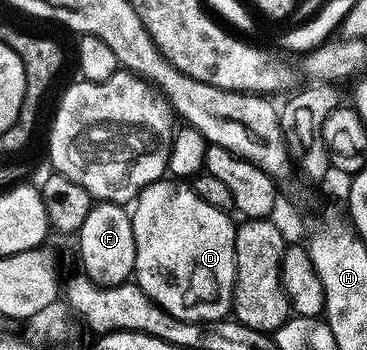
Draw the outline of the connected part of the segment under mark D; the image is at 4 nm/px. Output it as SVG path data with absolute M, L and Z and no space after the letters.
M162 177L140 192L130 217L135 242L133 279L155 304L186 323L216 323L232 314L236 224L228 212L201 201L186 182Z

